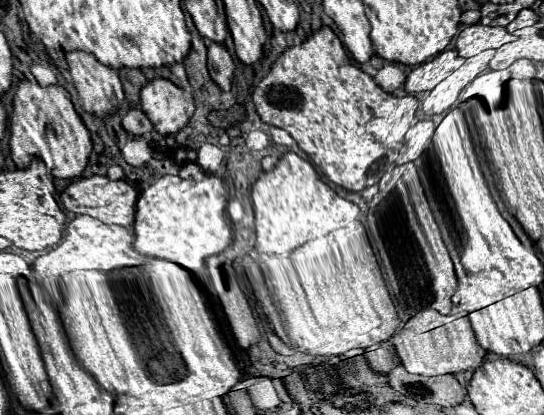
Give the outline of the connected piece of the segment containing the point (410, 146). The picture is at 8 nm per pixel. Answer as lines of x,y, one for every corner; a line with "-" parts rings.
425,119
425,121
417,121
405,135
405,145
399,151
397,157
397,165
415,161
417,157
421,157
421,153
431,145
431,137
433,137
433,121

